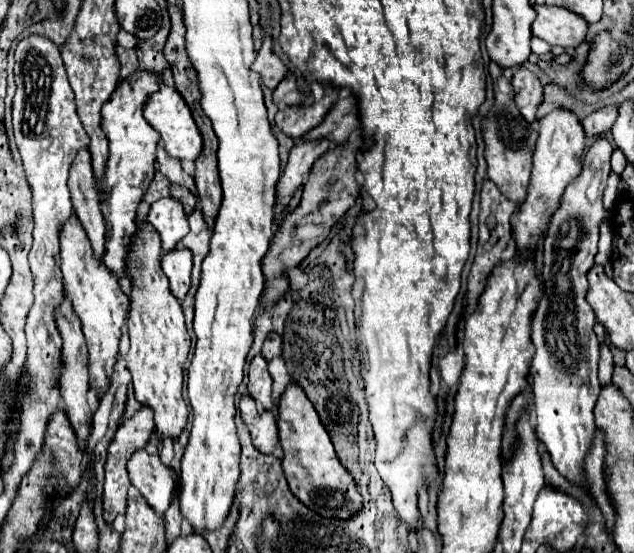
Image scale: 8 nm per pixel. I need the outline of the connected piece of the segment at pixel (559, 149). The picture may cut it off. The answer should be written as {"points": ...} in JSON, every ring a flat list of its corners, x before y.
{"points":[[556,107,554,111,550,111,546,117,538,121,538,143,534,151,534,169,528,187,528,197,520,205,520,211,512,217,514,239,522,255,526,257,534,255,536,243,544,235,548,221,554,215,566,185,580,173,582,155,586,151,586,139,588,137,584,133,580,119,570,109]]}

